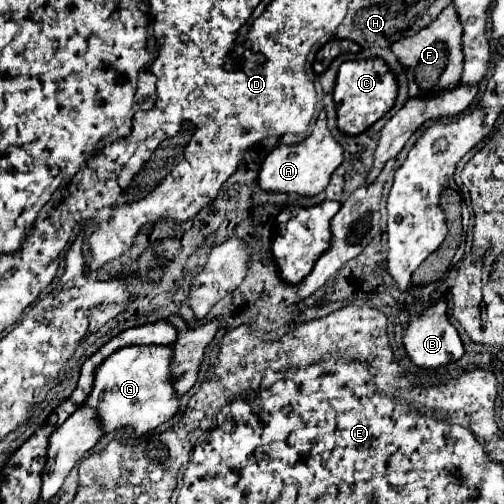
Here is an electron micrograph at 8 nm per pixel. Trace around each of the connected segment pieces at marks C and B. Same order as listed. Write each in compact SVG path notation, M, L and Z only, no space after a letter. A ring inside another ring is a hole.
M375 58L375 60L365 60L365 62L341 64L337 80L335 80L335 88L333 88L333 102L337 108L339 132L349 134L349 136L357 136L365 132L393 106L395 96L397 96L397 82L383 60Z
M439 300L435 306L427 308L421 316L411 318L409 328L403 336L403 346L409 360L419 368L441 368L447 364L457 362L463 356L463 342L459 338L457 328L447 318L447 304Z

